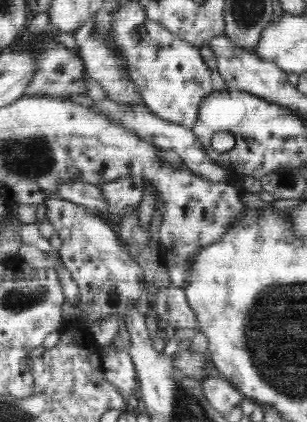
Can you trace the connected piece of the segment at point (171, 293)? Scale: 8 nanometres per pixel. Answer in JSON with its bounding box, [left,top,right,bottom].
[152,285,198,332]

